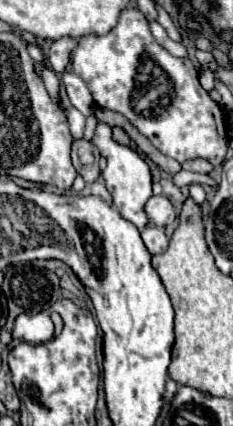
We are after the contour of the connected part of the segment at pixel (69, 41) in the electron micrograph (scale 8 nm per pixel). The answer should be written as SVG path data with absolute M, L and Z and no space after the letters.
M61 37L57 41L53 41L53 45L49 47L49 55L47 55L47 61L51 65L51 69L55 73L63 73L69 59L71 59L71 51L75 49L77 45L77 39L73 37Z

